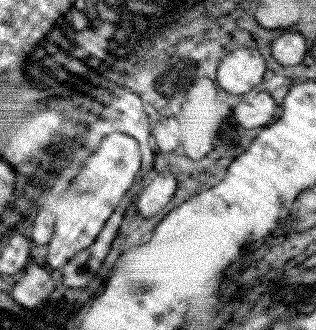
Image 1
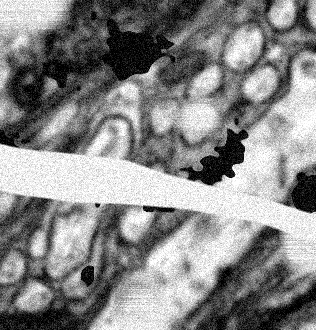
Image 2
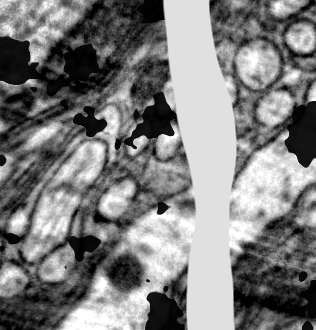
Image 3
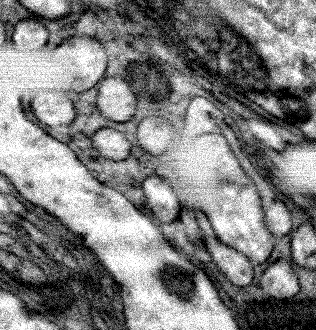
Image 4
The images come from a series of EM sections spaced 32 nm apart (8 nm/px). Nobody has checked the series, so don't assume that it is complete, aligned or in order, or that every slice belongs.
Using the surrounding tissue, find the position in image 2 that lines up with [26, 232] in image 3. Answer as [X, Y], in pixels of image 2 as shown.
[47, 251]

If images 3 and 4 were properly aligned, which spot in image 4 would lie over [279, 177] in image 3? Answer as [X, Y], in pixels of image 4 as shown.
[34, 167]

